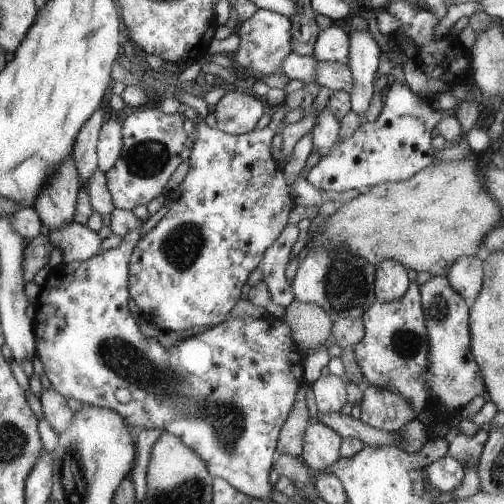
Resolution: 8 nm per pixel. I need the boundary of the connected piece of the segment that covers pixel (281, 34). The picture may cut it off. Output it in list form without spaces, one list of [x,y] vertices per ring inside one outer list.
[[[258,9],[252,13],[240,26],[240,44],[236,52],[230,55],[233,64],[238,70],[243,70],[247,75],[274,74],[278,68],[282,68],[283,61],[294,50],[294,26],[292,20],[283,14]]]

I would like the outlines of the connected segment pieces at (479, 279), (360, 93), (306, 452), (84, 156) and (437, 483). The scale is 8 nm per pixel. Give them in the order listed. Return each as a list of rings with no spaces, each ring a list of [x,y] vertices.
[[[476,254],[458,257],[449,268],[446,278],[471,307],[481,294],[484,274],[483,255]]]
[[[350,28],[350,62],[353,76],[352,110],[364,117],[373,94],[374,74],[379,67],[380,47],[368,29]]]
[[[318,420],[309,423],[303,436],[304,448],[300,459],[314,470],[328,470],[340,458],[341,452],[338,450],[343,439],[340,435]]]
[[[96,110],[77,134],[74,141],[71,156],[77,164],[79,177],[85,179],[85,185],[96,170],[96,142],[98,142],[98,132],[104,128],[104,110]]]
[[[448,454],[432,462],[426,470],[429,476],[427,482],[437,488],[444,499],[464,478],[463,464]]]

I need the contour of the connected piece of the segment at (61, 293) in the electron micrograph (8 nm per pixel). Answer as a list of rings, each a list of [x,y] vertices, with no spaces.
[[[142,221],[142,226],[140,226],[140,227],[138,227],[138,228],[137,228],[137,229],[134,229],[134,230],[133,230],[133,231],[132,231],[132,232],[130,232],[130,233],[128,233],[128,234],[125,234],[125,236],[124,236],[124,237],[121,237],[121,239],[122,239],[122,241],[121,241],[121,242],[120,242],[120,244],[118,244],[118,246],[116,246],[116,247],[115,247],[115,248],[111,248],[111,249],[109,249],[109,250],[106,250],[106,251],[103,251],[103,252],[102,252],[102,253],[101,253],[101,254],[98,254],[98,255],[94,255],[94,256],[93,256],[93,257],[90,257],[90,258],[89,258],[89,259],[86,259],[86,260],[85,260],[85,261],[74,261],[74,262],[71,262],[71,263],[64,263],[64,262],[62,262],[62,263],[60,263],[60,264],[59,264],[59,265],[58,265],[58,266],[56,266],[56,267],[55,267],[55,268],[52,268],[52,270],[51,270],[51,272],[50,272],[50,274],[49,274],[49,276],[48,276],[48,278],[47,278],[47,280],[46,280],[46,281],[45,281],[45,283],[44,283],[44,284],[43,284],[43,285],[42,285],[42,286],[41,286],[41,291],[40,291],[40,293],[39,293],[39,296],[38,296],[38,298],[37,298],[37,301],[36,301],[36,310],[35,310],[35,315],[34,315],[34,318],[33,318],[33,319],[32,319],[32,321],[33,321],[33,327],[34,327],[34,330],[35,330],[35,344],[36,344],[36,352],[38,352],[38,355],[39,355],[39,357],[40,357],[40,360],[41,360],[41,362],[42,362],[42,364],[43,364],[43,372],[45,372],[45,373],[46,373],[46,376],[48,376],[48,378],[49,378],[49,380],[50,380],[50,382],[51,382],[51,386],[52,386],[52,387],[54,387],[54,388],[55,388],[55,389],[56,389],[56,390],[57,390],[57,391],[58,391],[58,392],[59,392],[59,393],[60,393],[60,394],[63,394],[63,395],[64,395],[64,396],[65,396],[65,397],[70,397],[70,398],[74,398],[74,400],[80,400],[80,402],[82,402],[82,404],[84,404],[84,403],[90,403],[90,404],[91,404],[91,405],[96,405],[96,406],[97,406],[97,407],[106,407],[106,408],[107,408],[107,409],[112,409],[112,410],[115,410],[115,411],[118,411],[118,414],[121,414],[121,415],[122,415],[122,416],[123,416],[123,418],[124,418],[124,419],[125,419],[125,422],[126,422],[126,423],[129,423],[129,424],[130,424],[130,425],[131,425],[131,426],[132,426],[132,427],[136,427],[136,428],[137,428],[137,429],[138,429],[138,431],[143,431],[143,430],[146,430],[146,429],[154,429],[154,430],[157,430],[157,431],[163,431],[163,432],[167,432],[167,433],[170,433],[170,434],[173,434],[173,435],[174,435],[174,436],[177,436],[177,437],[178,437],[178,438],[179,438],[179,439],[181,439],[181,441],[182,441],[182,442],[183,442],[183,443],[185,443],[185,445],[186,445],[186,446],[187,446],[187,447],[190,447],[190,448],[191,448],[191,449],[192,449],[192,450],[193,450],[193,451],[194,451],[194,452],[196,452],[196,454],[197,454],[197,455],[199,455],[199,456],[200,456],[200,457],[201,457],[201,458],[202,458],[202,459],[203,459],[203,460],[204,460],[204,461],[205,461],[205,463],[206,463],[206,466],[207,466],[207,467],[208,467],[208,469],[209,469],[209,471],[210,471],[210,474],[211,474],[211,475],[213,475],[213,476],[214,476],[214,478],[215,478],[215,477],[220,477],[220,478],[223,478],[223,479],[226,479],[226,480],[227,480],[227,481],[228,481],[228,482],[229,482],[229,483],[231,483],[231,484],[232,484],[232,485],[233,485],[233,486],[234,486],[234,487],[237,487],[237,489],[238,489],[238,490],[239,490],[239,491],[242,491],[242,492],[243,492],[243,493],[244,493],[244,494],[247,494],[247,495],[250,495],[250,496],[251,496],[251,497],[254,497],[254,498],[257,498],[257,499],[262,499],[262,500],[263,500],[263,501],[272,501],[272,500],[271,500],[271,497],[272,497],[272,496],[273,496],[273,485],[272,485],[272,484],[270,484],[270,481],[268,481],[268,480],[270,480],[270,470],[272,470],[272,469],[273,469],[273,462],[274,462],[274,461],[275,461],[275,460],[276,460],[276,457],[277,457],[277,442],[278,442],[278,441],[279,441],[279,440],[280,440],[280,436],[281,436],[281,430],[282,430],[282,428],[284,428],[284,424],[285,424],[285,420],[286,420],[286,419],[287,419],[287,418],[288,418],[288,417],[289,417],[289,416],[288,416],[288,412],[290,412],[290,409],[292,409],[292,408],[293,408],[293,406],[292,406],[292,404],[294,404],[294,401],[295,401],[295,400],[296,400],[296,396],[297,396],[297,392],[298,392],[298,389],[300,389],[300,388],[301,388],[301,386],[302,386],[302,384],[304,384],[304,377],[305,377],[305,374],[302,374],[302,356],[300,356],[300,352],[298,352],[298,347],[299,347],[299,346],[296,346],[296,343],[297,343],[297,342],[296,342],[296,341],[295,341],[295,340],[294,340],[294,339],[293,339],[293,331],[292,331],[292,327],[291,327],[291,326],[290,326],[290,325],[289,325],[289,323],[287,323],[287,322],[286,322],[286,321],[284,321],[284,320],[283,320],[283,319],[277,319],[277,318],[276,318],[276,317],[274,317],[274,316],[272,316],[272,315],[269,315],[269,316],[268,316],[268,317],[263,317],[263,318],[253,318],[253,317],[248,317],[248,316],[245,316],[245,317],[237,317],[237,318],[230,318],[230,319],[228,319],[228,320],[227,320],[227,319],[226,319],[226,320],[225,320],[225,321],[224,321],[224,322],[221,322],[221,323],[220,323],[220,324],[217,324],[217,325],[214,325],[214,328],[212,328],[212,329],[210,329],[210,330],[208,330],[208,331],[205,331],[205,332],[204,332],[204,333],[199,333],[199,334],[196,334],[196,335],[194,335],[194,336],[191,336],[191,337],[187,337],[187,338],[183,338],[183,339],[182,339],[182,340],[179,340],[179,341],[176,341],[176,342],[175,342],[175,343],[174,343],[174,344],[173,344],[173,346],[172,346],[172,347],[171,347],[171,349],[166,349],[166,348],[165,348],[165,347],[164,347],[164,348],[160,348],[160,345],[159,345],[159,343],[158,343],[158,342],[157,342],[157,341],[155,341],[155,340],[154,340],[154,339],[152,339],[152,338],[148,338],[148,337],[147,337],[147,336],[146,336],[146,335],[145,335],[145,334],[142,334],[142,332],[141,332],[141,331],[140,331],[140,327],[139,327],[139,322],[138,322],[138,320],[137,320],[137,319],[135,319],[135,318],[134,318],[134,317],[132,317],[132,314],[131,314],[131,313],[130,313],[130,308],[129,308],[129,307],[128,307],[128,304],[130,304],[130,297],[131,297],[131,296],[130,296],[130,293],[129,293],[129,268],[130,268],[130,265],[129,265],[129,258],[130,258],[130,257],[131,257],[131,256],[132,256],[132,254],[133,254],[133,250],[134,250],[134,247],[135,247],[135,246],[136,246],[136,245],[137,245],[137,242],[138,242],[138,241],[140,241],[140,240],[141,240],[141,232],[142,232],[142,227],[143,227],[143,225],[144,225],[144,224],[145,224],[145,222],[146,222],[146,221]]]

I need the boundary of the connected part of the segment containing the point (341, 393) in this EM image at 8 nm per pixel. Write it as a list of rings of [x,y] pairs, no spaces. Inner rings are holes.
[[[332,373],[328,376],[321,375],[312,385],[320,413],[340,411],[348,400],[347,380],[344,377]]]

